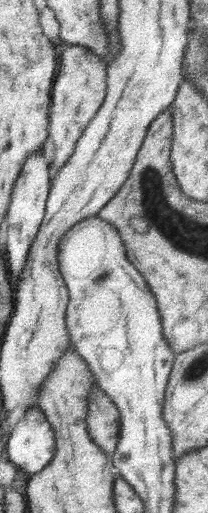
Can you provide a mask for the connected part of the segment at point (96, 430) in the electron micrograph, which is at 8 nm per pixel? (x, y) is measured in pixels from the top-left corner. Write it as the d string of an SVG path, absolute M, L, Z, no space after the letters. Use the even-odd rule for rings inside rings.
M92 385L86 401L87 431L94 445L111 455L119 442L120 414L112 401Z

